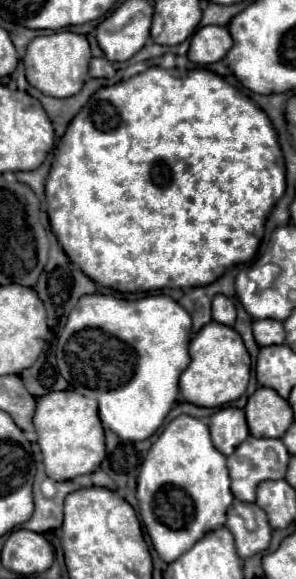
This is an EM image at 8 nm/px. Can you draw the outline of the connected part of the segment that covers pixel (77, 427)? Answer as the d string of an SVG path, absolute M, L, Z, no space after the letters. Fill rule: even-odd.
M49 392L45 398L37 398L37 410L33 424L39 436L39 448L43 454L45 472L55 482L73 480L83 474L91 474L105 458L105 434L97 414L97 402L77 392Z

